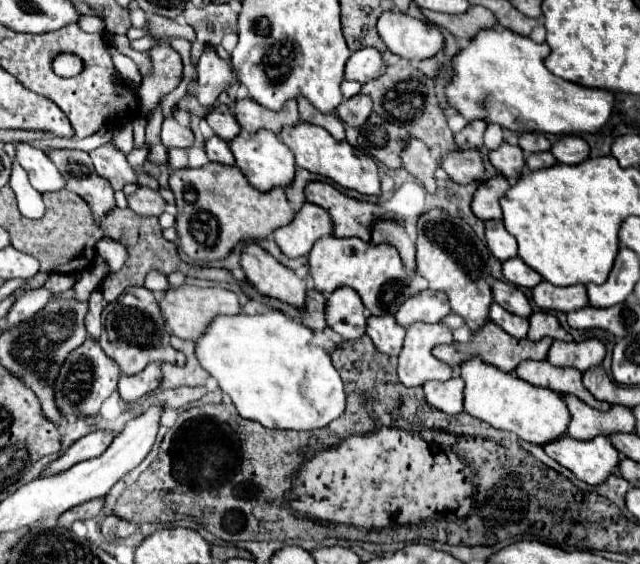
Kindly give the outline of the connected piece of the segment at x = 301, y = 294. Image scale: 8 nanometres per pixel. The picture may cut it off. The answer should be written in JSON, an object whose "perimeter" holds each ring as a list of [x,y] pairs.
{"perimeter":[[[249,243],[241,255],[241,267],[249,283],[265,297],[279,299],[297,309],[305,309],[307,283],[291,269],[283,267],[275,257],[263,251],[257,243]]]}

